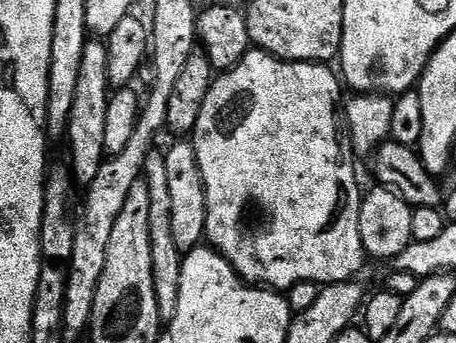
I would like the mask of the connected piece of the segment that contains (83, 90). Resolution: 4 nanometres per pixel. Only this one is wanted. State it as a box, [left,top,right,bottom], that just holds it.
[66,40,110,188]

